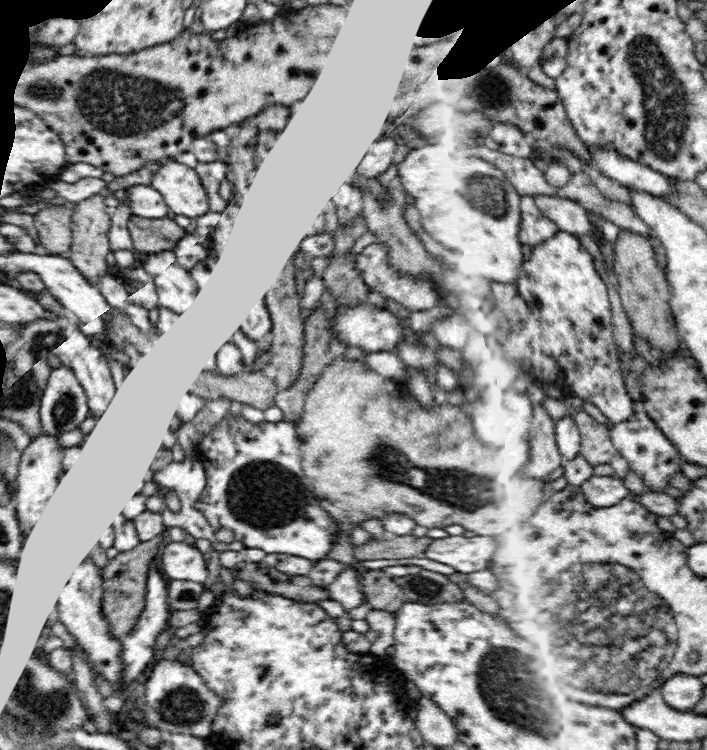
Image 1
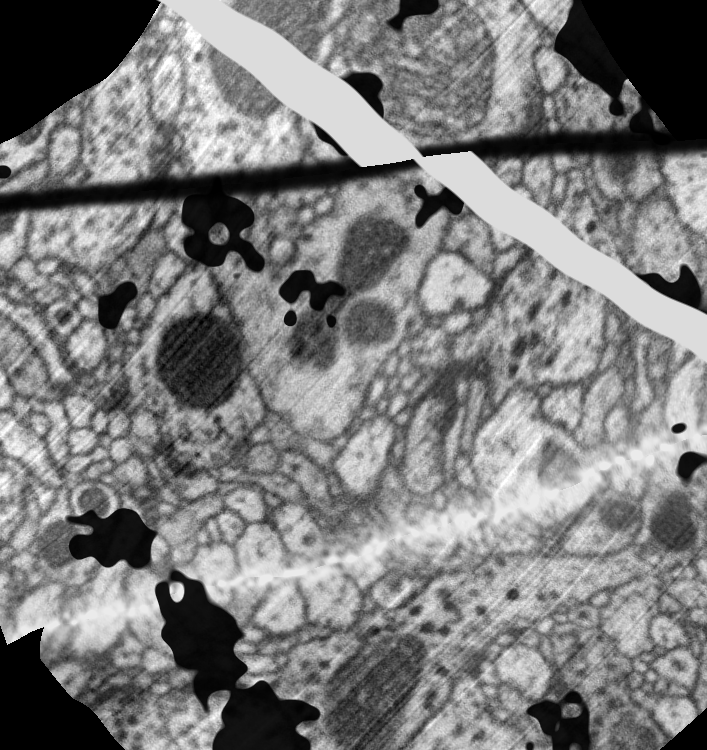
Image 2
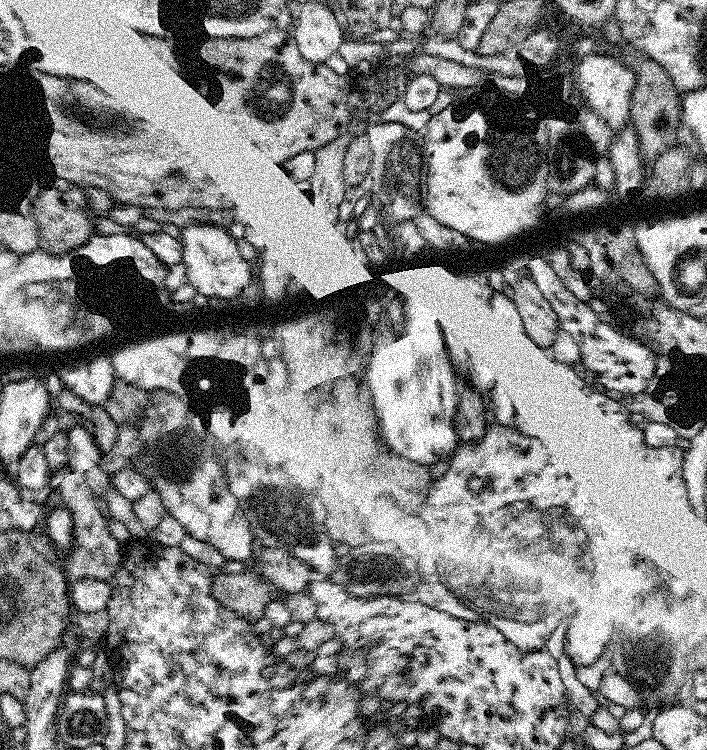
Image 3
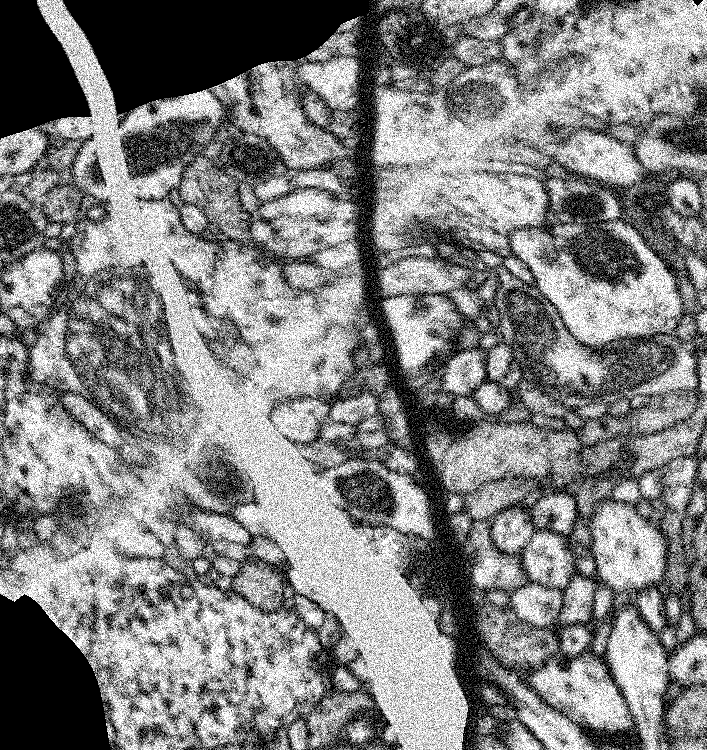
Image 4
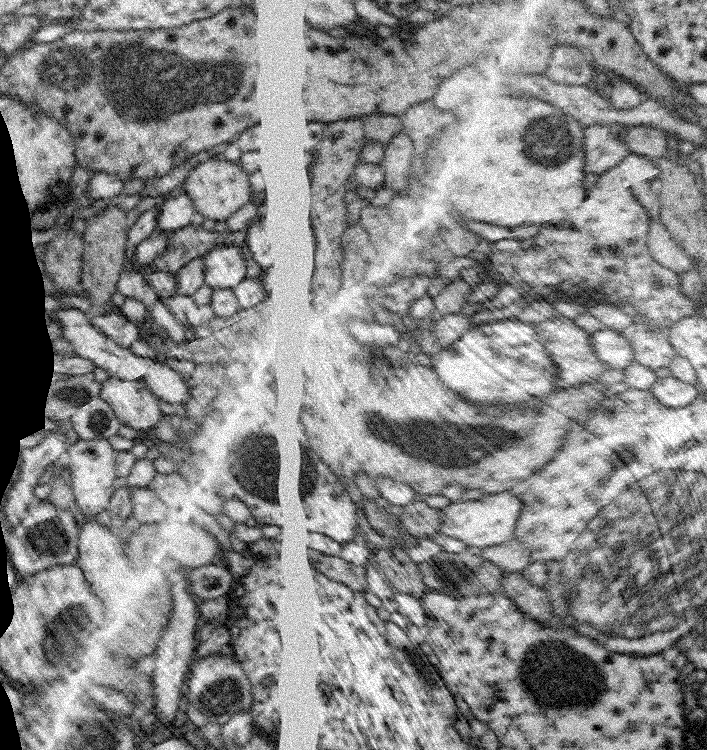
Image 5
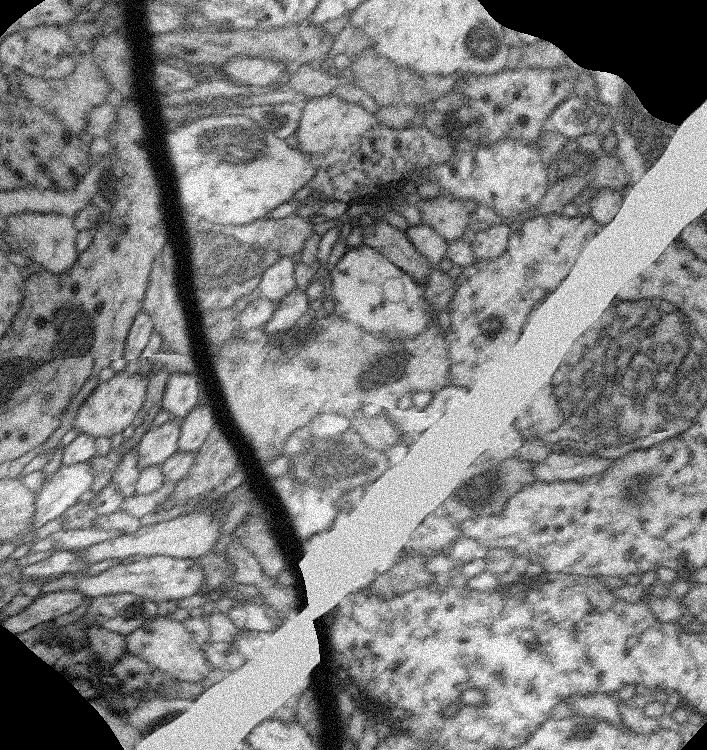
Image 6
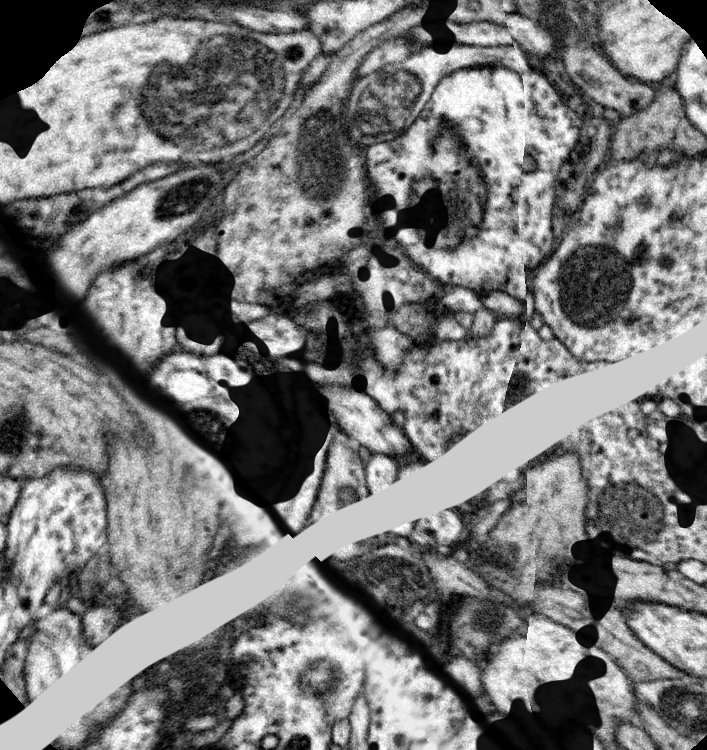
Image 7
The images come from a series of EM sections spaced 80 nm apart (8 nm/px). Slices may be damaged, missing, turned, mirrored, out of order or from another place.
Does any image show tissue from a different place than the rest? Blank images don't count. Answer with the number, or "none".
7

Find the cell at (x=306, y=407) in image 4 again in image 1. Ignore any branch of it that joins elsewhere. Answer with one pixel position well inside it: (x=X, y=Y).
(x=468, y=553)

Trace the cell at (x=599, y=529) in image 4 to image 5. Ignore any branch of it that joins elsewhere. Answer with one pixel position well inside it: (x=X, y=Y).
(x=220, y=190)

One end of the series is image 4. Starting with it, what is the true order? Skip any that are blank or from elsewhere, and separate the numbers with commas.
4, 3, 6, 5, 1, 2

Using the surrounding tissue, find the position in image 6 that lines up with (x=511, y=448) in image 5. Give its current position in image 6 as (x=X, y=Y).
(x=421, y=355)

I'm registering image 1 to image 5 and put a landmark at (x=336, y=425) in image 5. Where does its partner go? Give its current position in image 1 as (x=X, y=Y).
(x=344, y=463)

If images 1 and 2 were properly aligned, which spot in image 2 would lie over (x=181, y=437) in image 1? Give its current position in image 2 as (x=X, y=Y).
(x=163, y=469)

